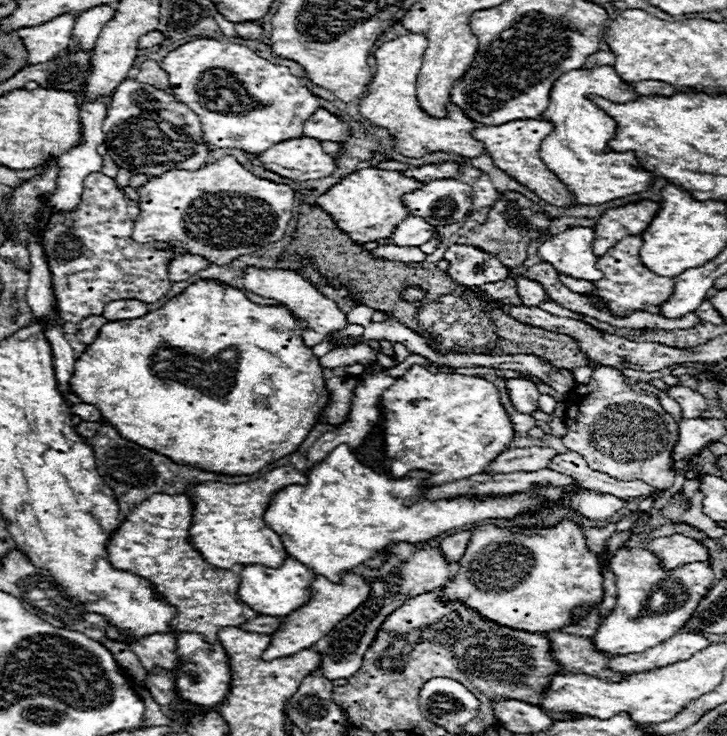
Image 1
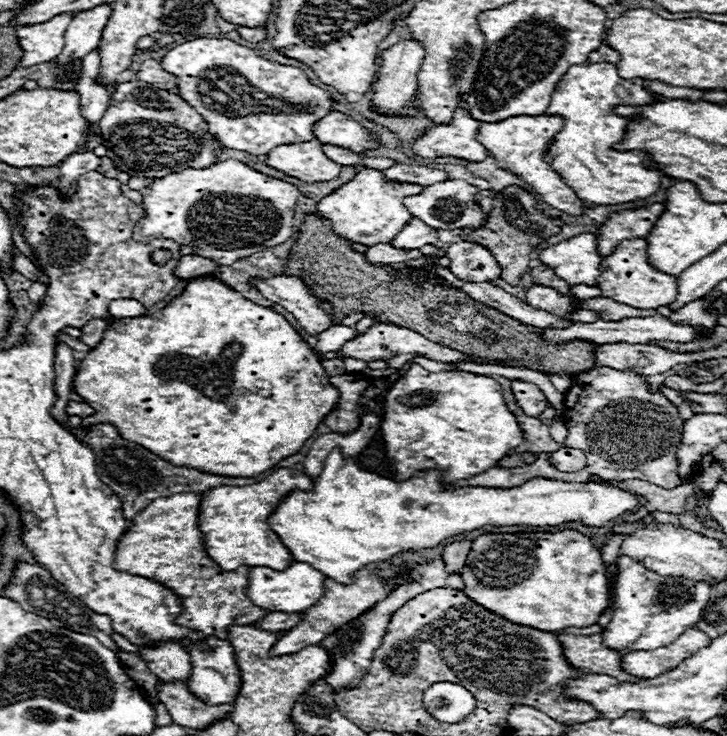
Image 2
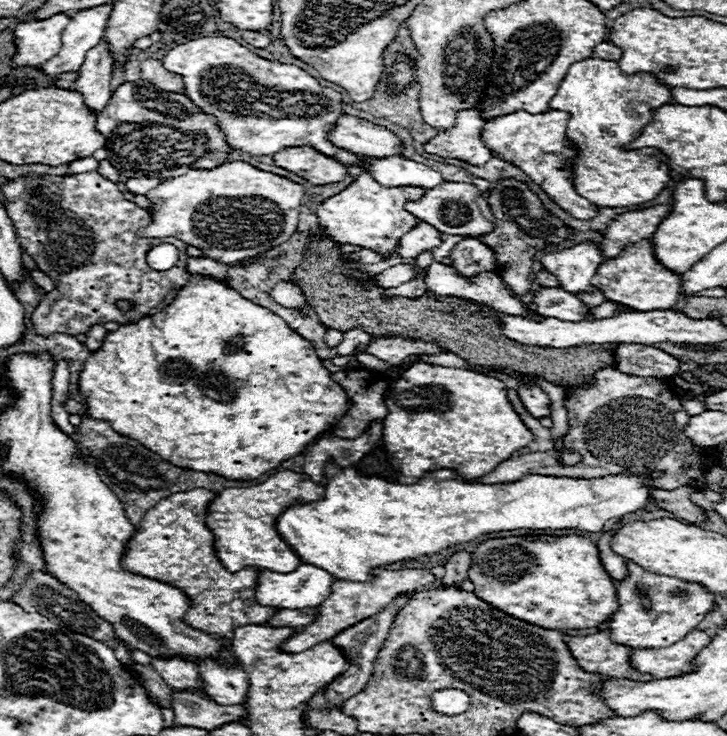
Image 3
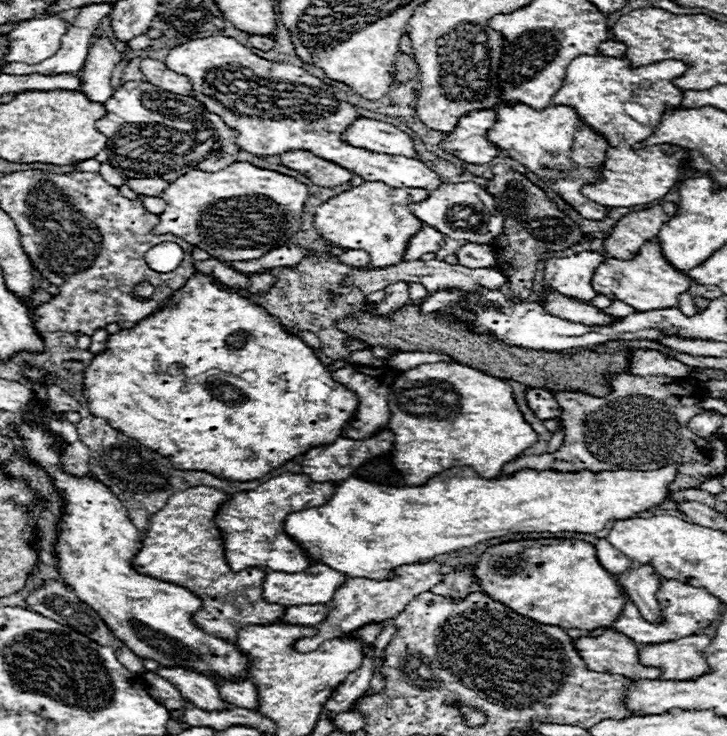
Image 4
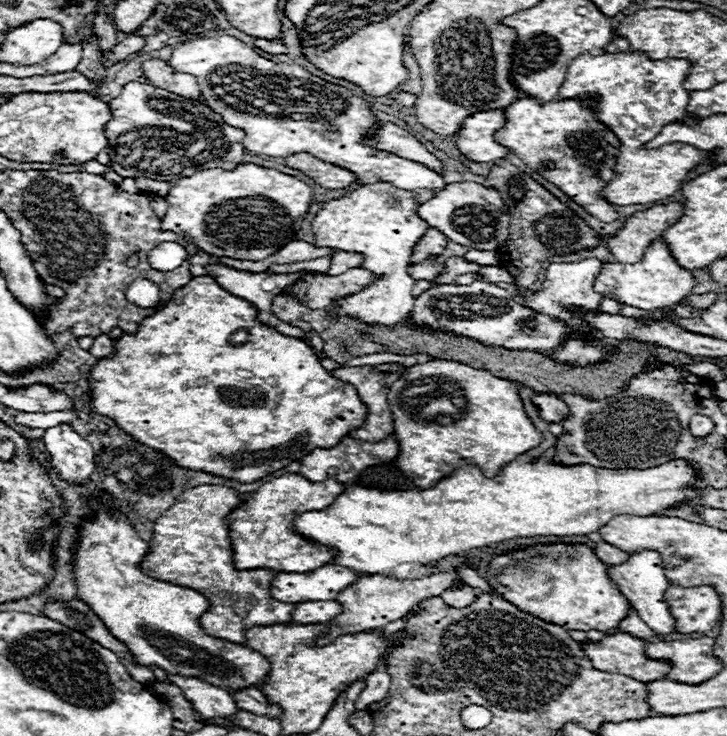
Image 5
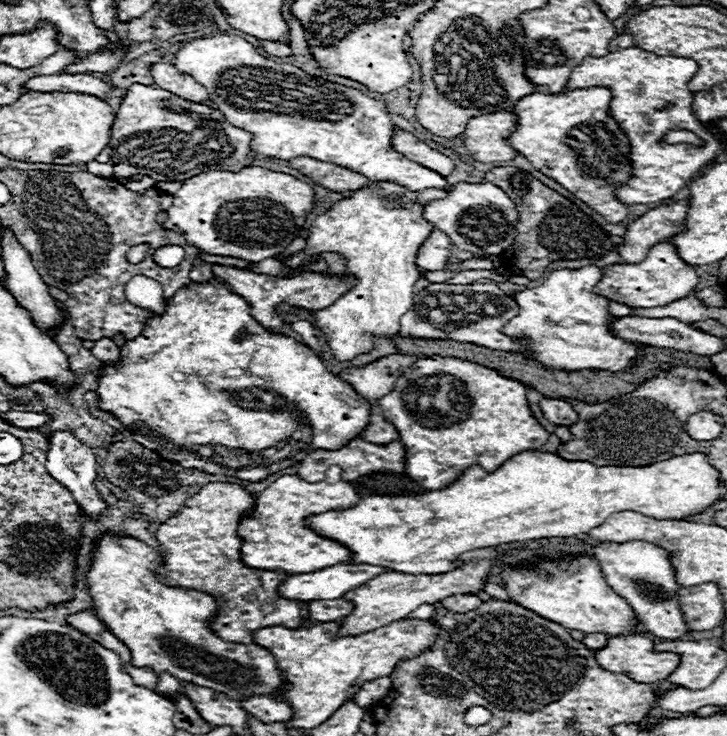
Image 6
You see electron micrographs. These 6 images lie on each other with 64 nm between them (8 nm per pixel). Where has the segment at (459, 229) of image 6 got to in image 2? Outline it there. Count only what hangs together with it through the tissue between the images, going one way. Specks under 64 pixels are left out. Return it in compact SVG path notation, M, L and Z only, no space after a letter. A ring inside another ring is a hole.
M444 180L432 186L426 186L418 196L406 196L404 206L408 212L416 218L422 218L426 224L430 224L436 230L454 230L454 228L480 228L486 222L486 216L482 214L480 206L474 202L474 196L478 190L472 184L466 184L464 180Z

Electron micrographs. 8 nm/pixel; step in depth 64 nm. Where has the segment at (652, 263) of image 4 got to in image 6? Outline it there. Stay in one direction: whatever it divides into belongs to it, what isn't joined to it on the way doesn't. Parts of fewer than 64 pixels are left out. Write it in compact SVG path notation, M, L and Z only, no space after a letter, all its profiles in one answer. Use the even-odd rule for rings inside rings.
M662 242L650 248L642 264L612 264L604 268L602 280L596 284L594 292L608 300L626 304L630 308L654 308L654 306L666 306L674 300L688 296L696 288L696 284L698 284L698 274L694 266L684 264L678 258L676 248L668 242Z

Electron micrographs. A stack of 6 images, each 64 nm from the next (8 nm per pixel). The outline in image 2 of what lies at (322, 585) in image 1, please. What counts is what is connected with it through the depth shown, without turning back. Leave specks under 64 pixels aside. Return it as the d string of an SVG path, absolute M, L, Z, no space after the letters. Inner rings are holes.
M364 570L352 576L352 584L334 584L334 580L326 580L322 598L302 612L302 620L298 622L298 626L286 630L280 636L280 640L276 640L276 644L270 648L270 656L294 654L306 646L320 644L330 632L338 630L348 620L354 620L354 616L360 616L362 612L366 612L366 608L372 608L372 604L382 600L382 596L386 596L384 582L376 574L370 574Z

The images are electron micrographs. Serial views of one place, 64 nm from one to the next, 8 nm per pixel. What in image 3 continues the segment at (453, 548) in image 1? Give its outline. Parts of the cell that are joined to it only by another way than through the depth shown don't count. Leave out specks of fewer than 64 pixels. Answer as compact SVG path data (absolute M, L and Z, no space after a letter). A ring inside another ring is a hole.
M458 550L454 554L450 554L450 558L446 560L446 574L444 574L444 584L440 588L448 588L452 586L454 582L460 582L460 580L466 580L466 572L470 568L470 554L464 552L464 550Z

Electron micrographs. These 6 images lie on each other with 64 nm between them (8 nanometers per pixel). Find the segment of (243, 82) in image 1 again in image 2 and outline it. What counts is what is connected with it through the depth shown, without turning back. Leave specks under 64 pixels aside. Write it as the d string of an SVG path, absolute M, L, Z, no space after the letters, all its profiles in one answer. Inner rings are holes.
M196 38L184 42L164 56L162 68L176 76L178 94L206 120L208 132L214 134L224 148L242 150L254 156L266 154L280 144L312 140L314 120L330 112L334 102L322 88L310 84L300 68L270 62L258 56L254 50L226 38Z

